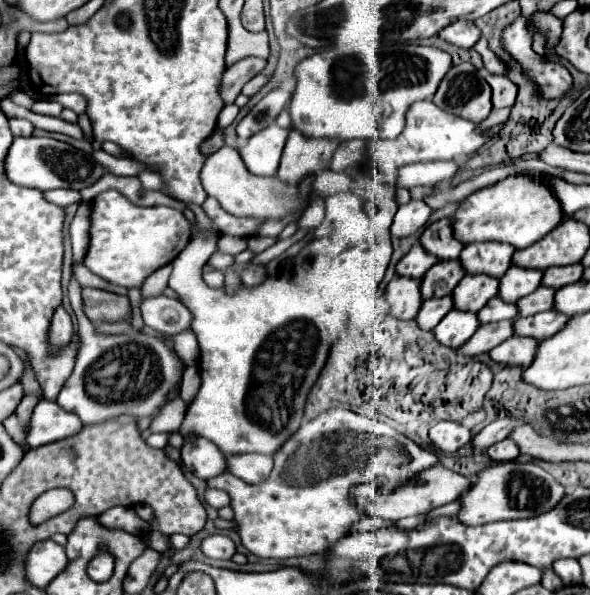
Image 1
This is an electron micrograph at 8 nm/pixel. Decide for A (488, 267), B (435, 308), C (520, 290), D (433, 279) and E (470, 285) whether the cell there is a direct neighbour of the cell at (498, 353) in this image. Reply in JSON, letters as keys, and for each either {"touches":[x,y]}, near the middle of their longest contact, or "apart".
{"A":"apart","B":"apart","C":"apart","D":"apart","E":"apart"}

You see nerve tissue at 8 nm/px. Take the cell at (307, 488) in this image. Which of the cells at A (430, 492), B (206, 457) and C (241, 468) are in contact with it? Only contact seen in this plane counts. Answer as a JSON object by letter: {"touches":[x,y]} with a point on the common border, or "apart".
{"A":{"touches":[352,501]},"B":{"touches":[217,474]},"C":{"touches":[252,483]}}

